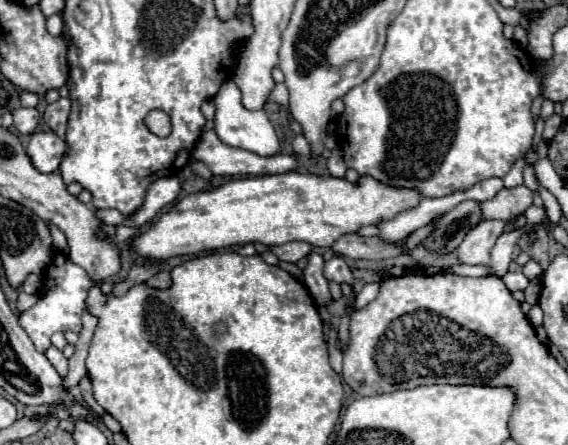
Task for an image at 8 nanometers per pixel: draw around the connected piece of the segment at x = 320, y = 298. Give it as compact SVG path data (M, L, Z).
M310 254L308 256L308 262L306 262L306 268L304 268L304 284L306 288L310 290L314 302L318 306L328 306L334 302L334 298L330 296L330 290L328 290L328 280L324 278L322 274L324 270L324 260L320 254Z

